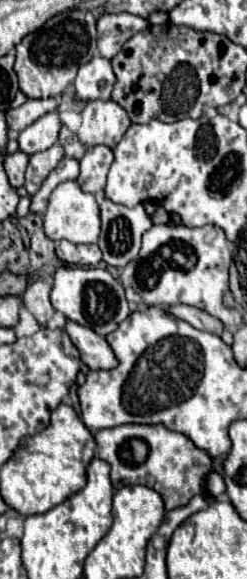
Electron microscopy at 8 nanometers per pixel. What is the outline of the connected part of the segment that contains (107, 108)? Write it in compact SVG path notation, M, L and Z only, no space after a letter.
M112 99L88 101L82 111L82 127L78 129L78 139L86 147L94 147L100 143L116 147L130 125L132 121L128 119L126 111Z

